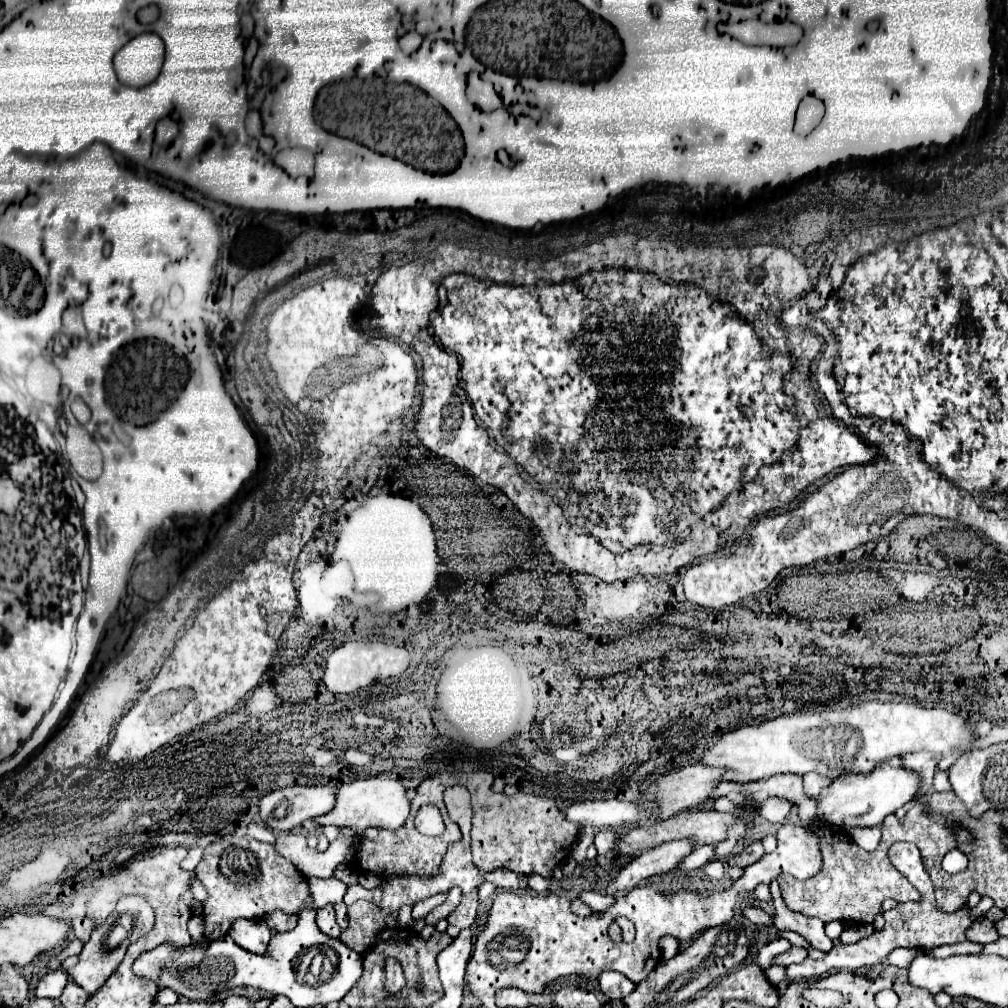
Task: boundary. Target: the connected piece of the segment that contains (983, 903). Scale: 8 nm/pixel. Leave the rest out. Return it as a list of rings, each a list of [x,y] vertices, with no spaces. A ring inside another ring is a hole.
[[[982,897],[979,903],[971,910],[971,918],[984,917],[988,910],[994,905],[993,900],[989,897]]]

